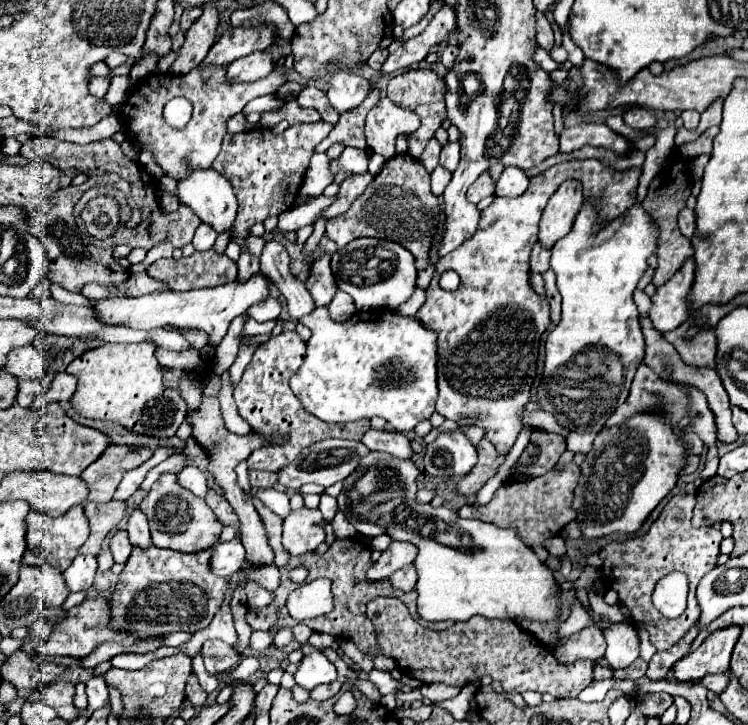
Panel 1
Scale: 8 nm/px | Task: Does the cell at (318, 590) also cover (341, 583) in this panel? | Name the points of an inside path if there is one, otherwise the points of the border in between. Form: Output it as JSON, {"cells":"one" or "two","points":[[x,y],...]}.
{"cells":"two","points":[[303,622],[329,614],[334,609],[334,595],[332,594],[332,581],[330,579],[319,577],[313,582],[306,583]]}

